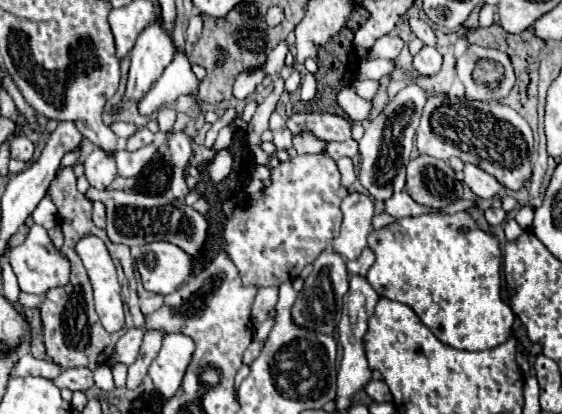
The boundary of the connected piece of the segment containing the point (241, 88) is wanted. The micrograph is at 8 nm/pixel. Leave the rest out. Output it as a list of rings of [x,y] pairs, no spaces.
[[[250,67],[250,69],[242,71],[234,83],[234,97],[244,99],[264,81],[264,77],[266,77],[266,73],[260,67]]]

